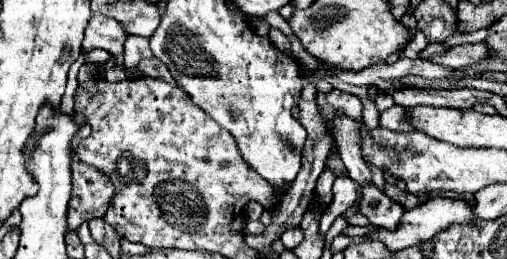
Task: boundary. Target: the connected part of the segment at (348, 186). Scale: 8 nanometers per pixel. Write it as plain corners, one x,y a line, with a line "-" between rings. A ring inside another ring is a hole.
347,173
337,175
337,179
333,183
333,201
319,221
319,235
325,235
327,229
331,227
331,223
357,201
357,191
359,191
359,183
353,181
351,177
347,177

